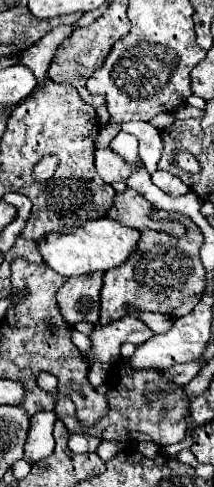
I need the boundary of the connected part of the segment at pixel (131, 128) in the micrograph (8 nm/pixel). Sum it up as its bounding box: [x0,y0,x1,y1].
[121,121,162,172]

